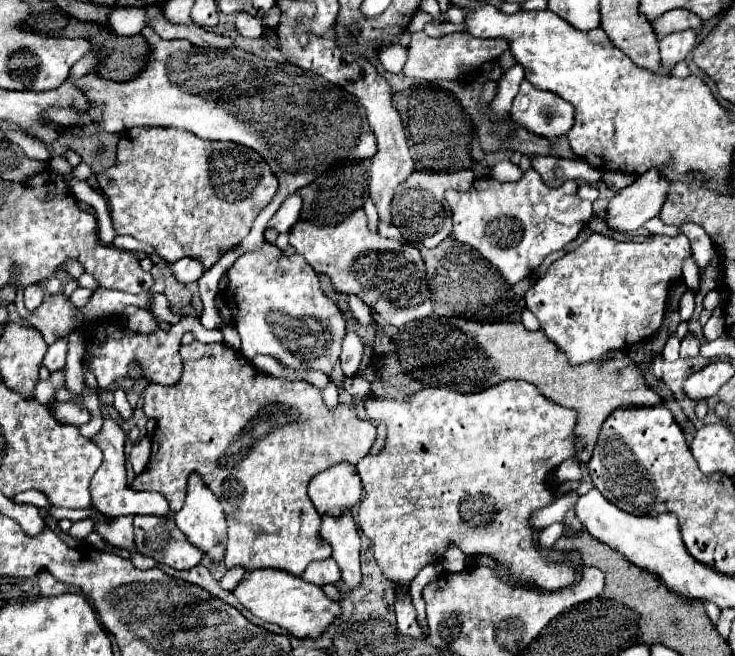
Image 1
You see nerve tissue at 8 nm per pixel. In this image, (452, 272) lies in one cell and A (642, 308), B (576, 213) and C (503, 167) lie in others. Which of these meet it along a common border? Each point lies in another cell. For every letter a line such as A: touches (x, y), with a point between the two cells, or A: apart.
A: touches (526, 292)
B: touches (488, 261)
C: apart

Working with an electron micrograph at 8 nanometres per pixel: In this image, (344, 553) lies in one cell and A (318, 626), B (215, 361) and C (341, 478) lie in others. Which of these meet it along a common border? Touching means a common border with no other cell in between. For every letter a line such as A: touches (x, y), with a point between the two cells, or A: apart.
A: apart
B: touches (323, 537)
C: touches (334, 513)

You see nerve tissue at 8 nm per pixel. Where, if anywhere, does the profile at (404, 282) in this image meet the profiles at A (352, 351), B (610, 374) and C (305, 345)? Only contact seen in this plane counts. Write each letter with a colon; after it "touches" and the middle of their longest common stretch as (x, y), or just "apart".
A: apart
B: touches (416, 320)
C: touches (308, 263)

